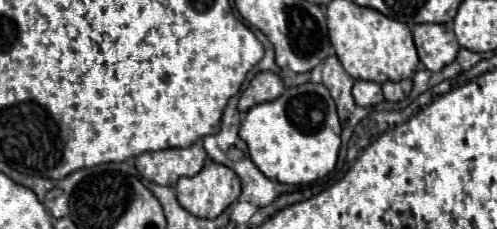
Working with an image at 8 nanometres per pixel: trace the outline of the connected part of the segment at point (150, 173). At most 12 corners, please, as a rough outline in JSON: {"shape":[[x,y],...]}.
{"shape":[[201,143],[135,157],[137,171],[157,185],[201,171]]}

